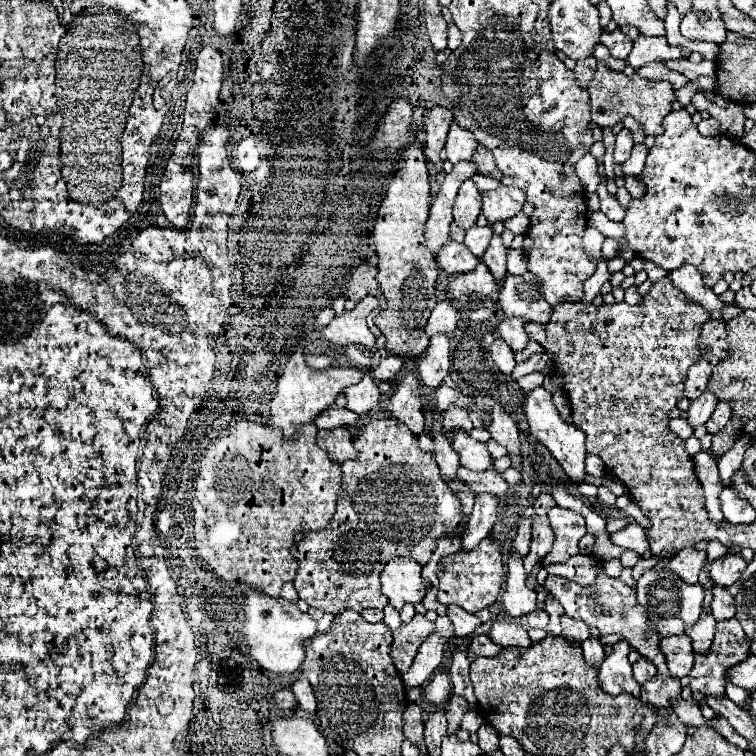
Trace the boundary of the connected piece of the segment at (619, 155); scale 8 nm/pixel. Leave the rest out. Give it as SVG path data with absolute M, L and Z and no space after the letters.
M623 128L623 130L617 134L617 142L615 142L615 154L613 154L613 158L615 158L617 164L623 164L623 162L629 158L633 144L635 144L635 142L633 142L633 138L631 138L631 132L629 132L627 128Z

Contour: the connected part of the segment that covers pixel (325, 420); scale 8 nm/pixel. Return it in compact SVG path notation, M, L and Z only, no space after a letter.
M333 404L329 410L325 410L321 416L317 416L315 426L325 428L325 430L333 430L339 426L353 426L355 422L357 422L355 412L351 412L349 408L339 408Z

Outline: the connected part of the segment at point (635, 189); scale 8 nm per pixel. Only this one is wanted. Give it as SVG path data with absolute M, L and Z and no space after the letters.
M625 176L625 188L629 190L629 194L633 198L643 196L643 192L645 192L645 184L639 178L635 178L635 176Z

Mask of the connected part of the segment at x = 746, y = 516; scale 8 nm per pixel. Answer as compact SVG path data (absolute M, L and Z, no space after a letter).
M723 488L723 492L719 494L719 500L721 500L721 510L727 522L731 524L753 524L755 522L755 508L735 488Z

